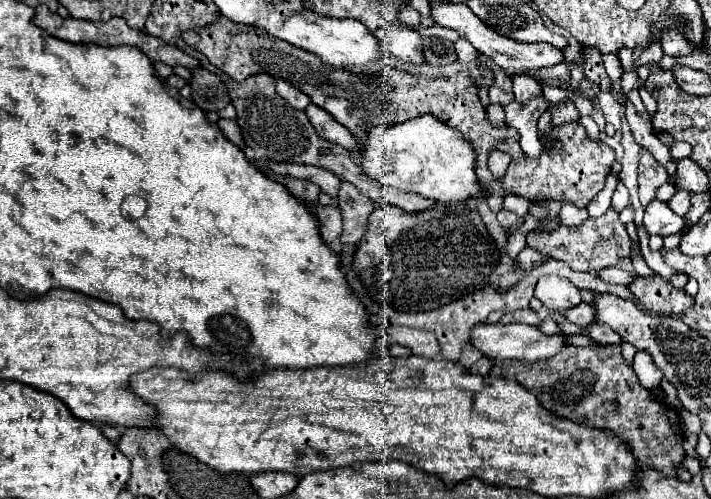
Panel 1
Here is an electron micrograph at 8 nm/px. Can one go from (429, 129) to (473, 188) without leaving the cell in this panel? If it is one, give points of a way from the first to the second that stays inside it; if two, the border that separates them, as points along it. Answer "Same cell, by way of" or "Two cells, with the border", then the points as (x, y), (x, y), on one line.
Same cell, by way of (449, 158)

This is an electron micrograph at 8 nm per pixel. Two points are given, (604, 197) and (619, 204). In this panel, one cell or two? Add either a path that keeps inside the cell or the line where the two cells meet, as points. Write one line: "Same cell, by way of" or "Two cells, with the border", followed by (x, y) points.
Two cells, with the border (611, 206), (612, 197), (614, 191), (616, 190), (619, 180)

